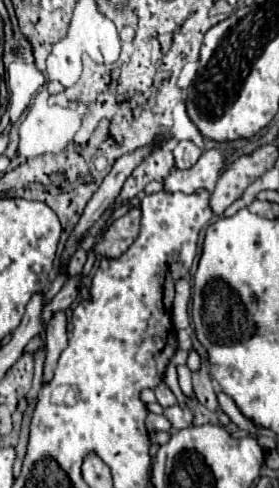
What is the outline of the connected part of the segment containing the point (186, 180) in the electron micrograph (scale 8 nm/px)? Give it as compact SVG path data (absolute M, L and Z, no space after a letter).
M209 149L203 153L203 157L191 167L191 169L173 169L171 175L165 179L165 191L181 191L181 193L193 193L197 189L213 191L219 175L225 169L225 161L233 151L223 149Z

